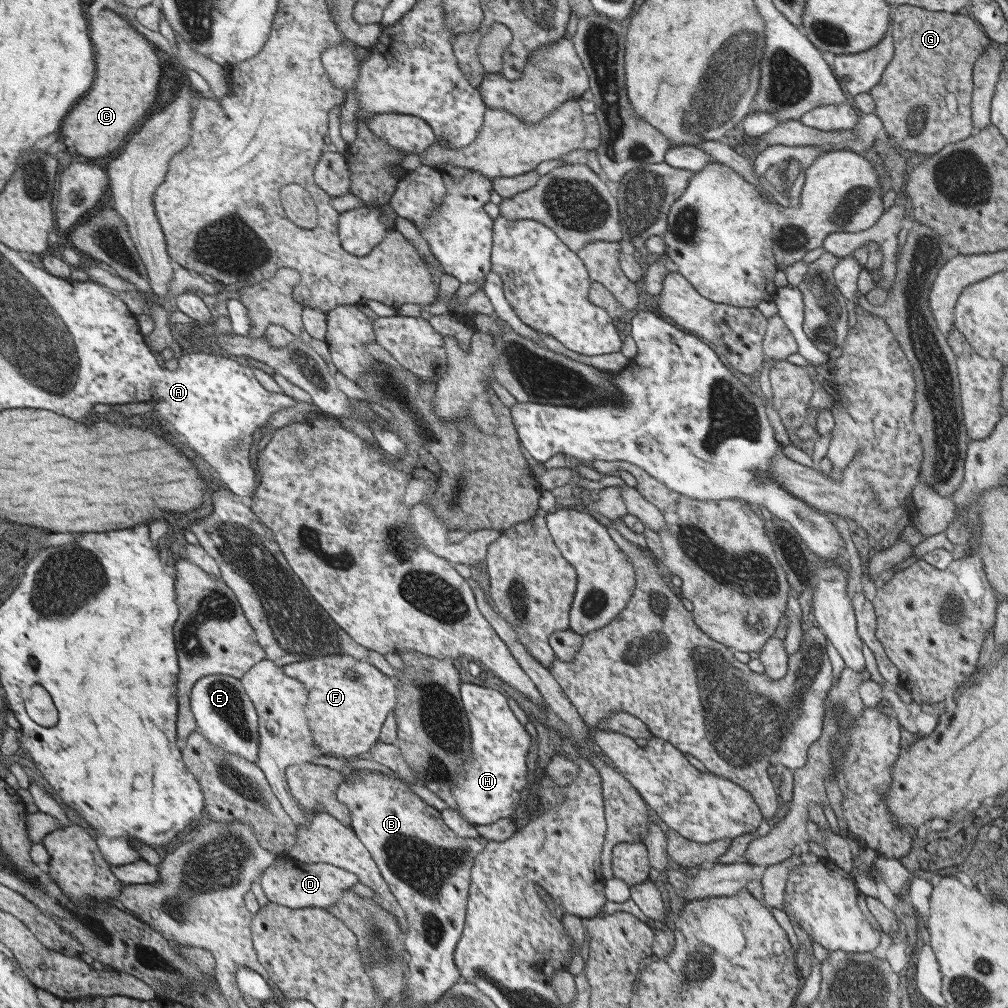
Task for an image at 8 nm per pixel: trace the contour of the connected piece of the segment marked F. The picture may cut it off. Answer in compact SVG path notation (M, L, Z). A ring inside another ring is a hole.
M346 654L303 658L299 662L283 666L283 668L289 676L304 682L310 690L310 702L307 703L306 712L315 742L323 749L325 755L340 759L353 756L353 754L363 754L369 750L369 746L379 736L379 728L381 728L383 720L387 718L387 712L395 706L395 690L386 675L375 669L369 662Z

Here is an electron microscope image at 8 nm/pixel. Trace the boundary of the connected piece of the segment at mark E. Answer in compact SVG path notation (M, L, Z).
M229 675L204 676L193 687L191 707L199 726L197 732L228 753L242 756L251 762L259 760L260 716L241 679Z

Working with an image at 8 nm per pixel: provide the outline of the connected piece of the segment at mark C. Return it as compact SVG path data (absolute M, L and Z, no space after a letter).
M101 10L99 16L89 21L91 38L95 40L95 50L99 56L99 76L95 78L95 88L91 88L91 92L71 110L71 116L67 116L63 132L75 140L79 154L87 158L103 158L123 144L127 134L135 130L137 122L141 122L157 100L161 60L151 42L147 42L125 16L113 10Z

